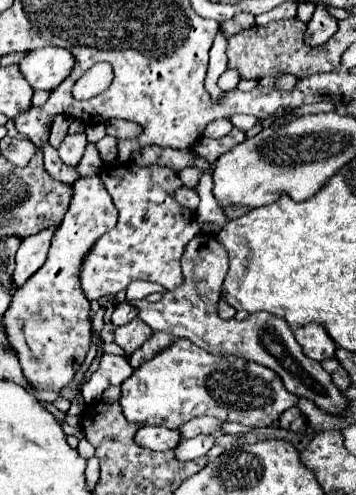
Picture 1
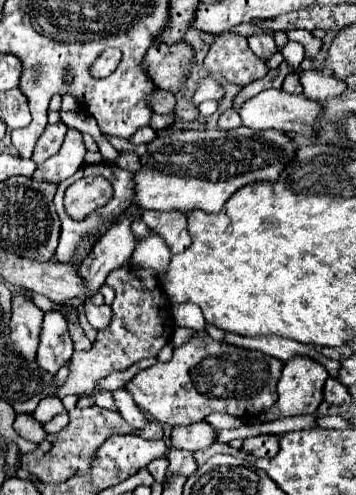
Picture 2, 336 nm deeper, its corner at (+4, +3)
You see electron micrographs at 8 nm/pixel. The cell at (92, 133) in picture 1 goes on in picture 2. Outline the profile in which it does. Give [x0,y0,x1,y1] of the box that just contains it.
[34,127,86,183]

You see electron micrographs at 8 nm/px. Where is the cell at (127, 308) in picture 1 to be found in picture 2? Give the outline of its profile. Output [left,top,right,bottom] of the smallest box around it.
[84,303,112,331]

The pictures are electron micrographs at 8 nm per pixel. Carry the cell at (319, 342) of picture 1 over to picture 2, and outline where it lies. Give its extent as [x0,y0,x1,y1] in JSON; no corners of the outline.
[258,355,328,421]

